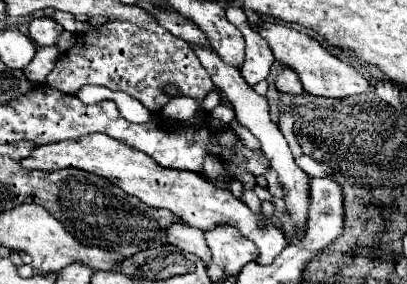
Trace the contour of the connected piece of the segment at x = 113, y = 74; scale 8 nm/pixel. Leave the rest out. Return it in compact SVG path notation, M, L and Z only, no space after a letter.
M106 22L78 34L76 44L60 56L46 84L66 94L74 94L86 84L122 90L140 100L150 112L160 112L172 100L172 96L166 94L166 86L170 84L178 88L178 96L190 96L198 106L202 106L204 96L214 88L210 74L188 42L172 36L160 24L134 26L126 22Z

